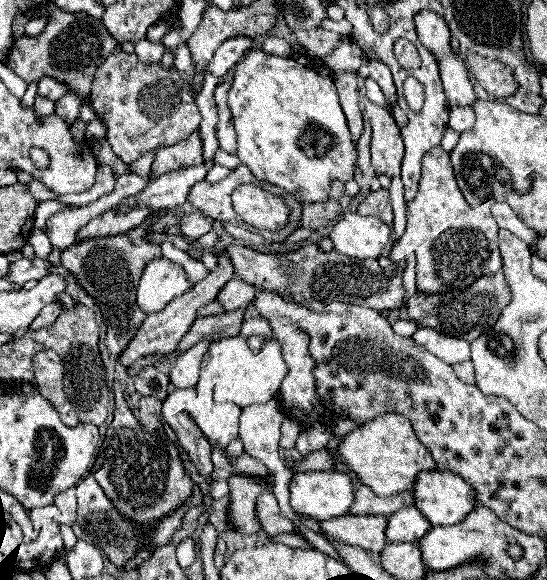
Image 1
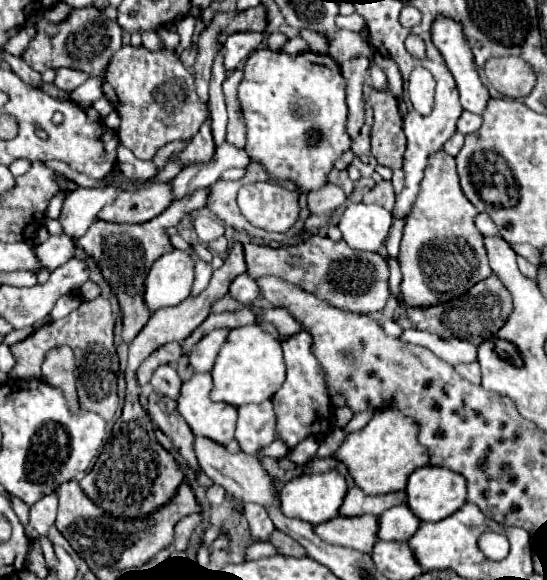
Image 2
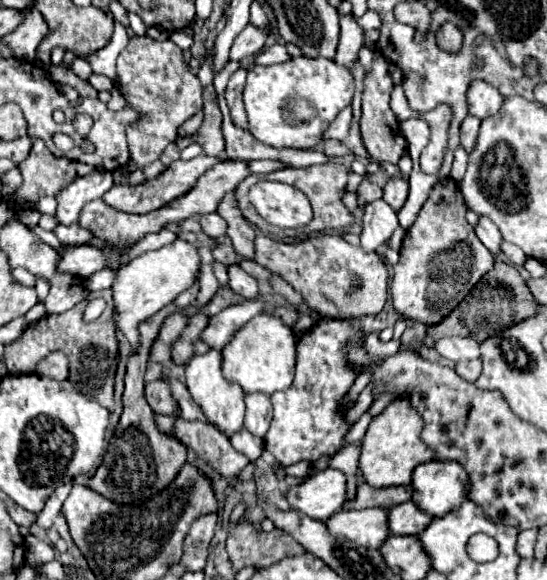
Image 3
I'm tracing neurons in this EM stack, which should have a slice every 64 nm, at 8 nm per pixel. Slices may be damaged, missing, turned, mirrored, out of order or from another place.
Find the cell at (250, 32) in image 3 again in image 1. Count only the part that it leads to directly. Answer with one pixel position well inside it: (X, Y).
(231, 50)

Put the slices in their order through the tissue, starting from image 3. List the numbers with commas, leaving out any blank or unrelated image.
3, 2, 1

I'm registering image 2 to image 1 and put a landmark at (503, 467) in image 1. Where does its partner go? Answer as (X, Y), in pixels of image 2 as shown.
(493, 462)

